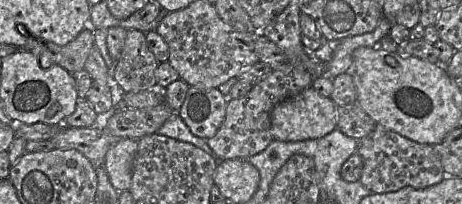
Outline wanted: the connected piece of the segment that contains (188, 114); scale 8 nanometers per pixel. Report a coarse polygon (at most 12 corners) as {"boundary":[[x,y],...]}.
{"boundary":[[189,86],[176,114],[208,140],[223,124],[228,98]]}

